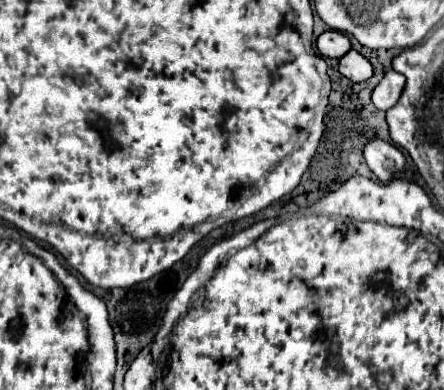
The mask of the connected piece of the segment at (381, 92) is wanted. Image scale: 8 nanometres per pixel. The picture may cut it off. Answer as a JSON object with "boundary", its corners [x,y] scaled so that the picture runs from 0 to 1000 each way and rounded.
{"boundary":[[[876,182],[876,187],[858,203],[858,213],[840,228],[840,244],[836,244],[840,269],[845,269],[849,279],[863,279],[863,285],[881,279],[881,274],[899,259],[908,223],[912,223],[912,197],[899,192],[894,182]]]}

